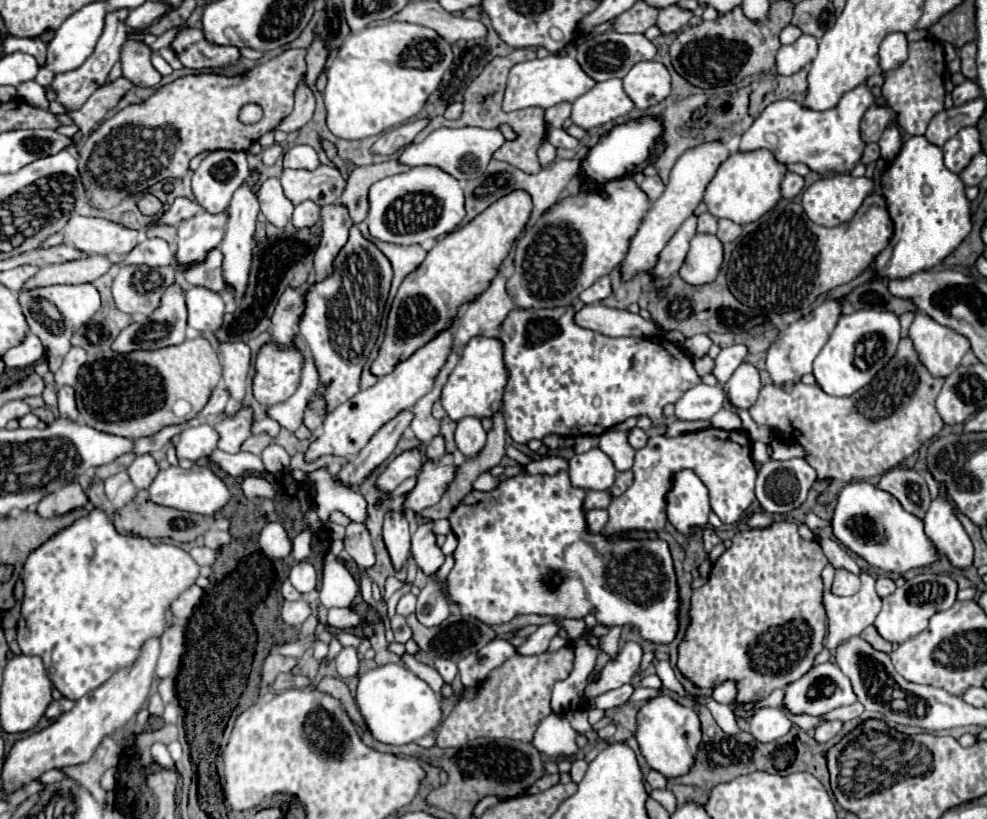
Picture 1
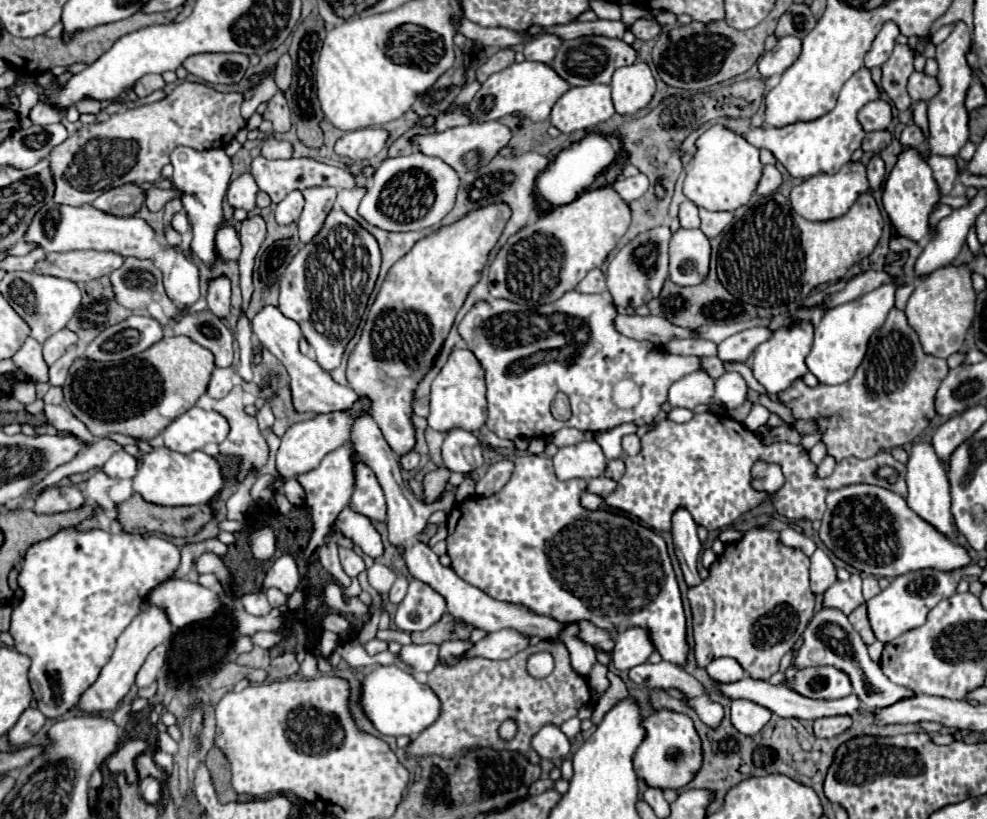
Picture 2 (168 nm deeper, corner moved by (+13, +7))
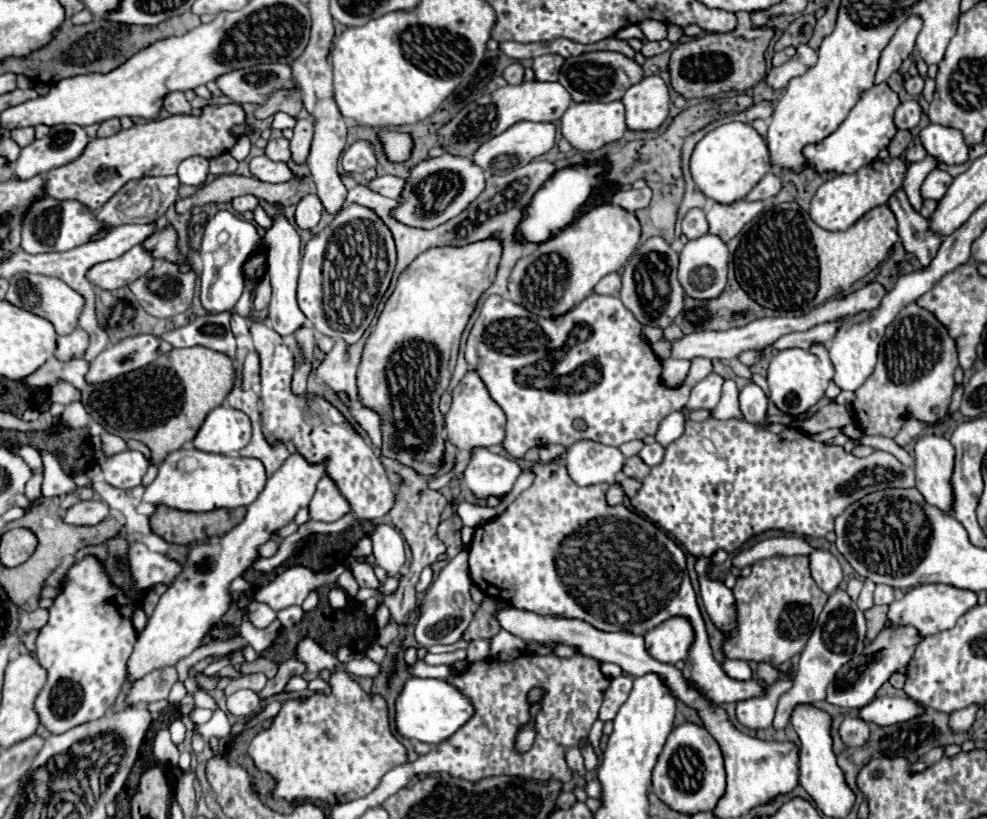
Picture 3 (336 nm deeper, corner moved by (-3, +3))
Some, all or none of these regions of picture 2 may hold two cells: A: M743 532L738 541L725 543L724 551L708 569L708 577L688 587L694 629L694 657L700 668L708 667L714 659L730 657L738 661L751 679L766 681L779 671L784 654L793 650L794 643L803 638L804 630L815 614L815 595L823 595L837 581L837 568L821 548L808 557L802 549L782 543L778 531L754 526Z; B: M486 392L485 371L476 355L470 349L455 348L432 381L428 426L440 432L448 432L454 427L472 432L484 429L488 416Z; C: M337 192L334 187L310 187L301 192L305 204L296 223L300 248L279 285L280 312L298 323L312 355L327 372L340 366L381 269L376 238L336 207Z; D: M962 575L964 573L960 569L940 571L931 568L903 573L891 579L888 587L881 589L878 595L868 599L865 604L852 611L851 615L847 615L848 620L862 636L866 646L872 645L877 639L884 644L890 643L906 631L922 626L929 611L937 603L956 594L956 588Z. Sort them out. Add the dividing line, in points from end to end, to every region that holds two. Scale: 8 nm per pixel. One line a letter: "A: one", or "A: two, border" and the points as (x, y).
A: two, border (809, 557), (808, 581), (810, 589), (815, 594)
B: one
C: two, border (335, 206), (328, 213), (315, 236), (306, 244), (300, 245)
D: two, border (865, 604), (867, 619), (876, 639)

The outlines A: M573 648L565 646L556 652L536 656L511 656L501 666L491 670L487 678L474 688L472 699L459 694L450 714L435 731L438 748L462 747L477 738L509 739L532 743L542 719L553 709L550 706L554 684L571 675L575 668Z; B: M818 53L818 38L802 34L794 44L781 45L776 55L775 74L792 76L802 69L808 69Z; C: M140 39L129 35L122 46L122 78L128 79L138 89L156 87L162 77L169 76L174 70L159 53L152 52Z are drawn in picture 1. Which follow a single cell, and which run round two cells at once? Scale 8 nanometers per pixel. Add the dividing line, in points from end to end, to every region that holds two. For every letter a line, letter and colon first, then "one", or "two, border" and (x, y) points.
A: one
B: one
C: two, border (153, 52), (150, 55), (150, 62), (162, 76)

